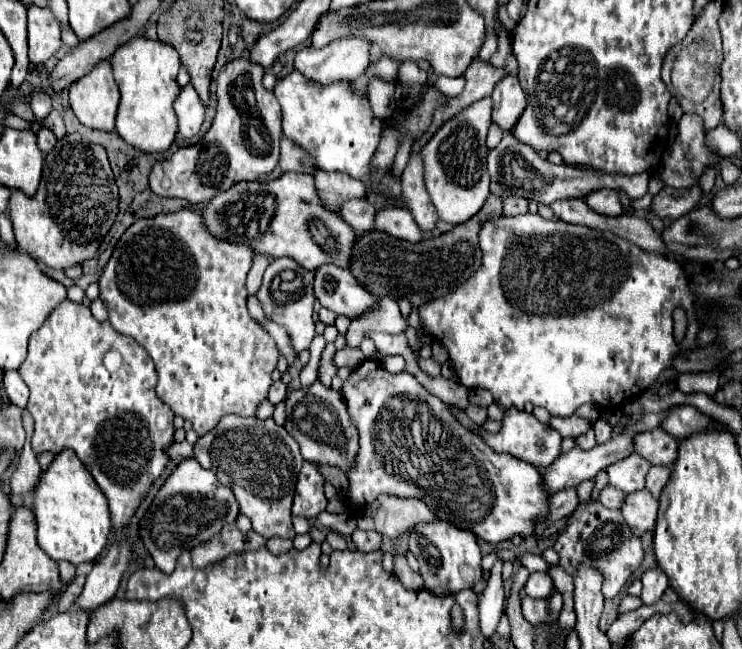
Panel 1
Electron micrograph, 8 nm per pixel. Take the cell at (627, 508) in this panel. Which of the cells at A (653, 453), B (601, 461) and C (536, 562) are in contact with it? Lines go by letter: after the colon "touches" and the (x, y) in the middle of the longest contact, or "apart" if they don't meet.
A: apart
B: apart
C: apart

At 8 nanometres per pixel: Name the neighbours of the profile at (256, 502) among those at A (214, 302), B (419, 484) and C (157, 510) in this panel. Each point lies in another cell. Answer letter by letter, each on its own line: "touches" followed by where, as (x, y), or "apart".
A: touches (222, 418)
B: apart
C: touches (218, 482)

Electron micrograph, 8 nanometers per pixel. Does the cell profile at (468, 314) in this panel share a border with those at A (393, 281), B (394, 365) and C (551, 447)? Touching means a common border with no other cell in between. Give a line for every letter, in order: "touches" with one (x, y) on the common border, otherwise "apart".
A: touches (450, 292)
B: apart
C: touches (515, 407)

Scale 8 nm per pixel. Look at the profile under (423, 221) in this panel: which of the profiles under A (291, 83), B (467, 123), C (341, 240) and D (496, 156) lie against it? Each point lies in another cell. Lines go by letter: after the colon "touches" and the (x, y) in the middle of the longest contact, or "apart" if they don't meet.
A: touches (401, 189)
B: touches (425, 187)
C: apart
D: apart

